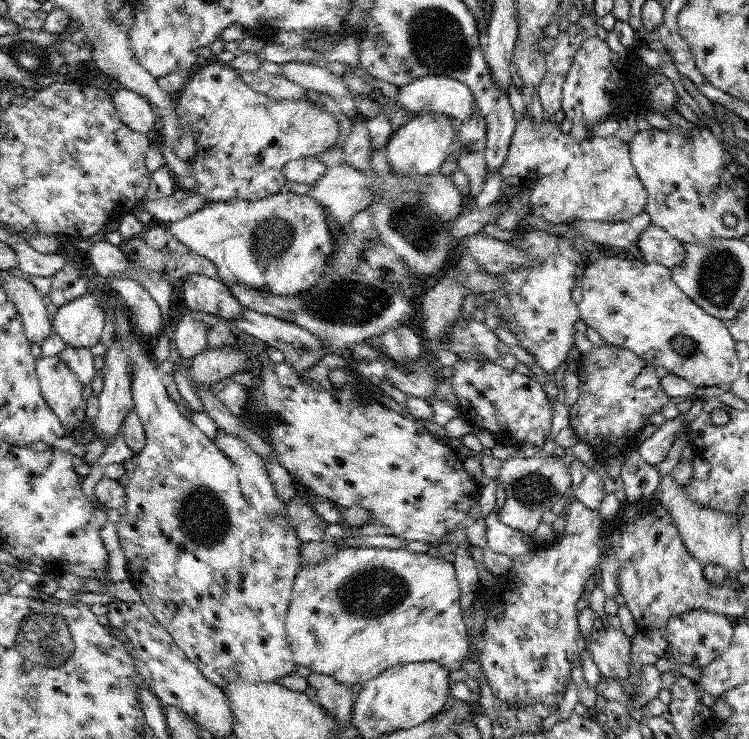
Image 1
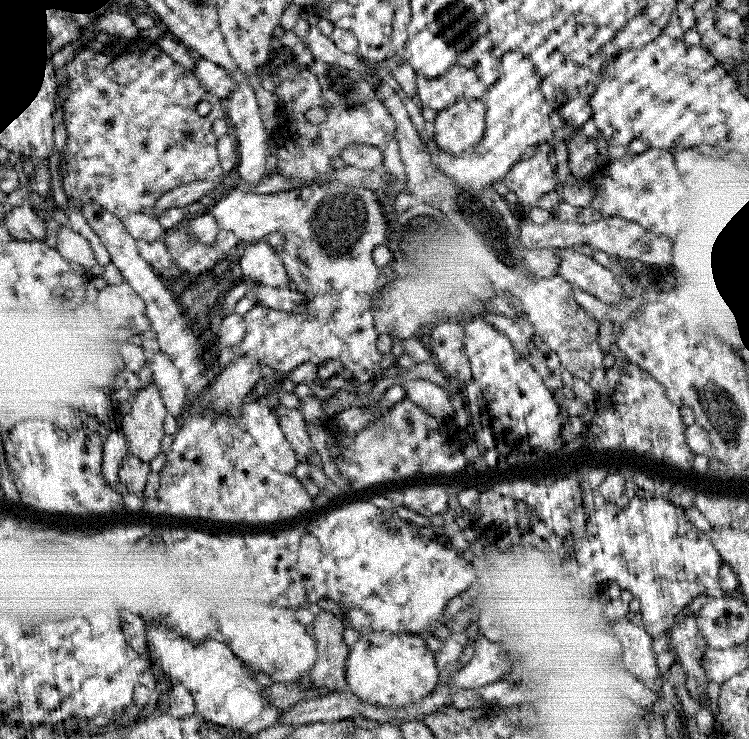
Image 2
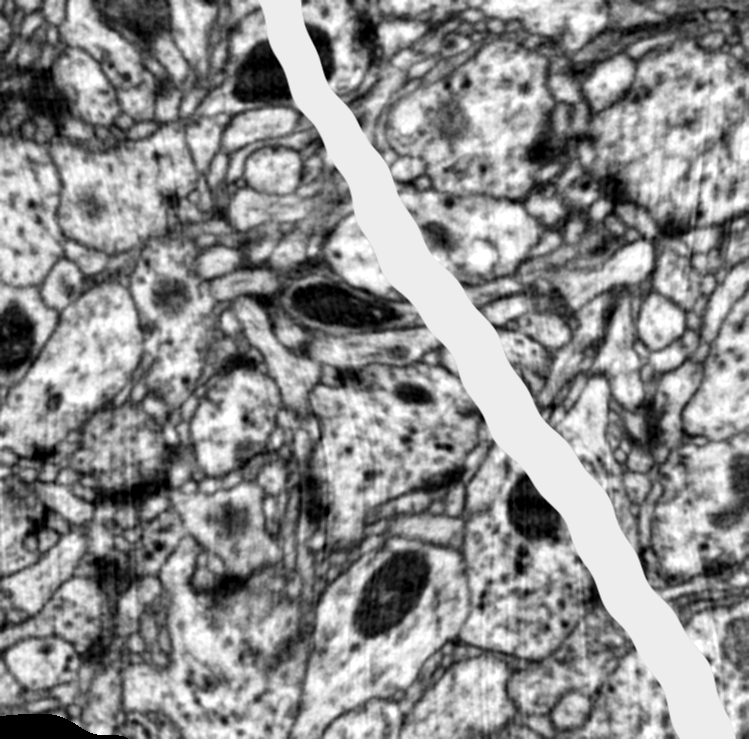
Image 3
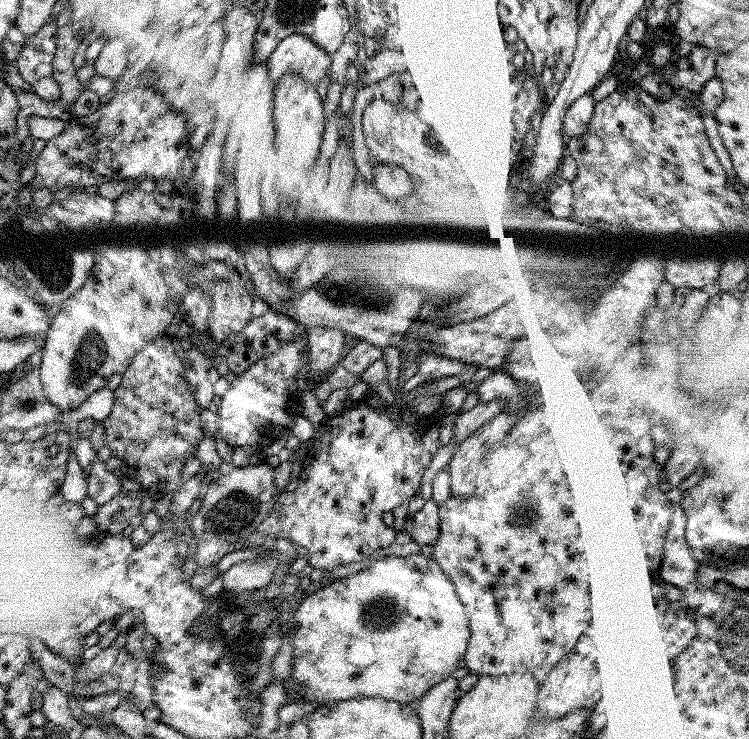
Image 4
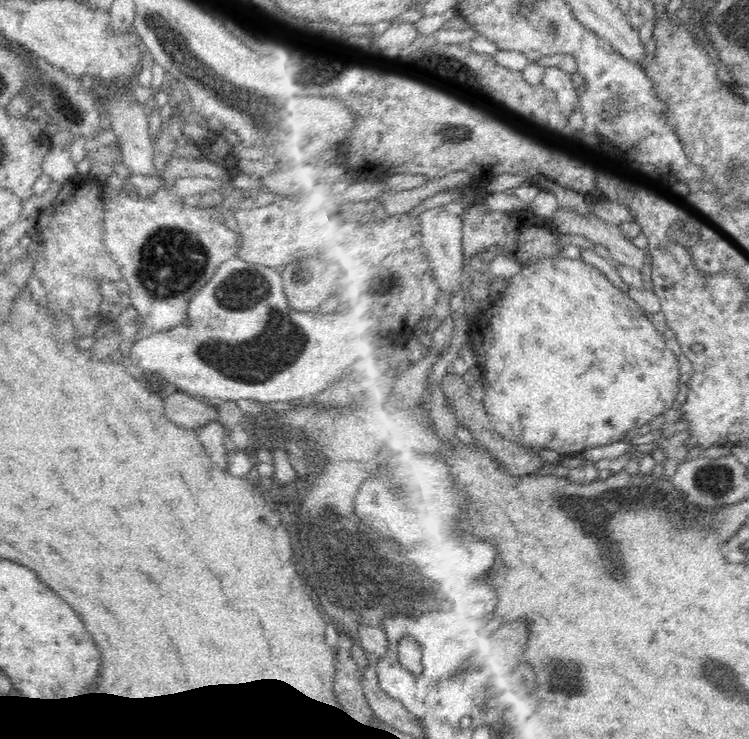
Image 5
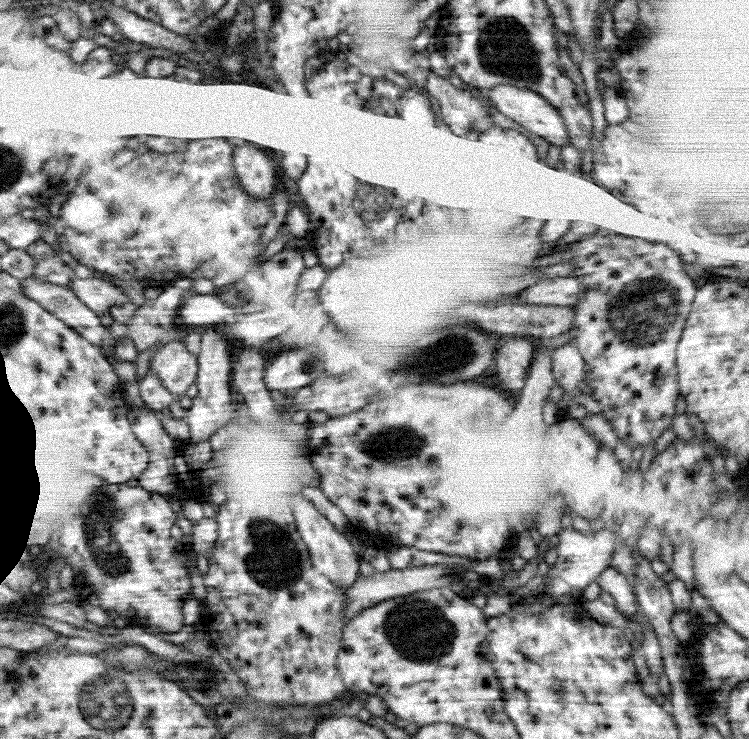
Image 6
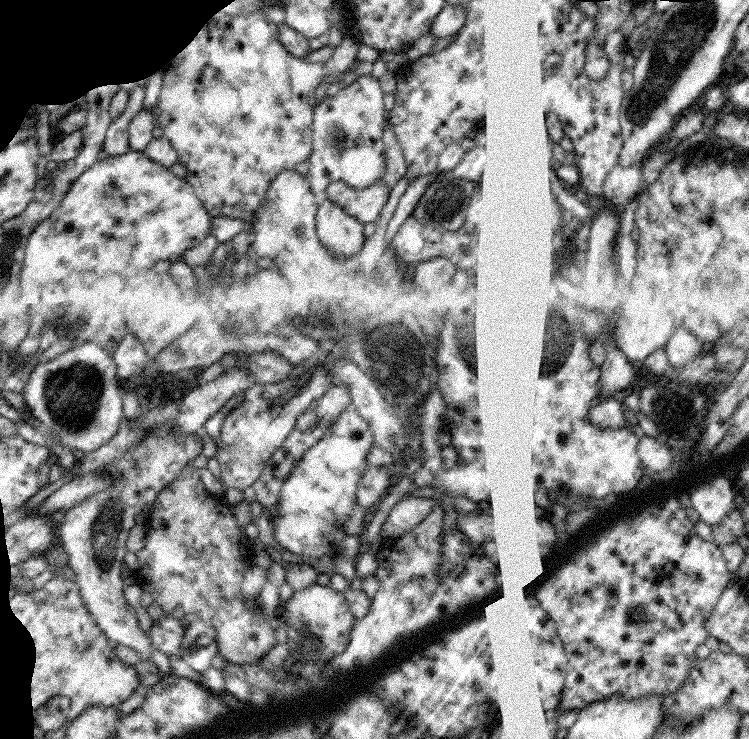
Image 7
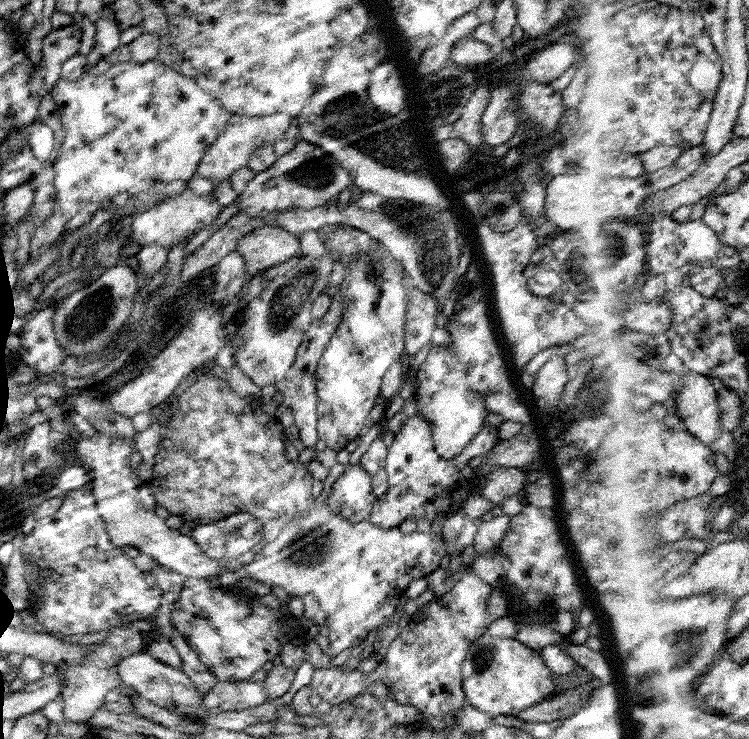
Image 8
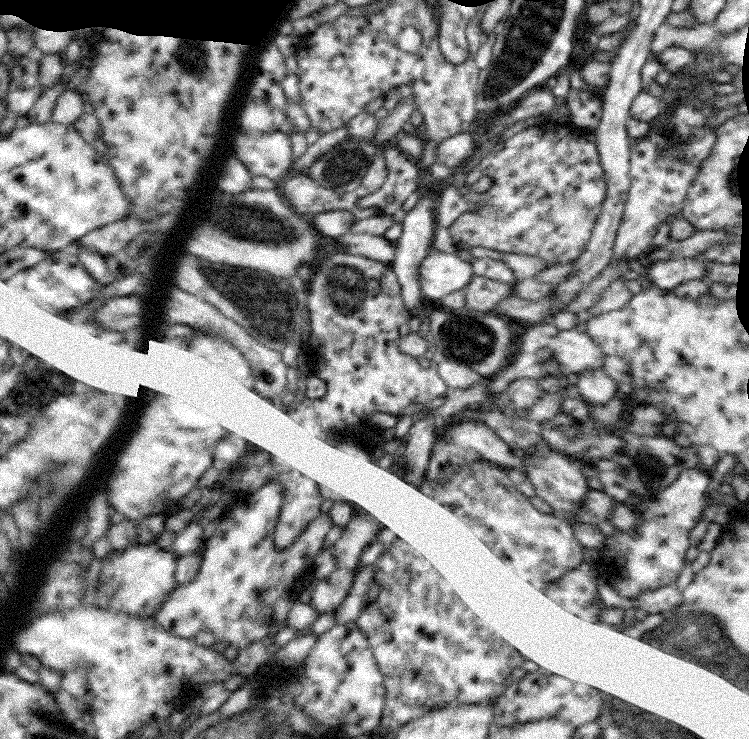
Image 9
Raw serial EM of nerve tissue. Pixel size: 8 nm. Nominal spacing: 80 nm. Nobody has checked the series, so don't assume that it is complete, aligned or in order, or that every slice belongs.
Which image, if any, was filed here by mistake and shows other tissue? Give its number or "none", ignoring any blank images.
5

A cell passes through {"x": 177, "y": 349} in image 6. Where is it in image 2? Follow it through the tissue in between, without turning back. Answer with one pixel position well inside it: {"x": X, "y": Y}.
{"x": 119, "y": 307}

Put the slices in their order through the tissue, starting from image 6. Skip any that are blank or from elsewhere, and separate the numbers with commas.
6, 3, 1, 4, 2, 7, 9, 8

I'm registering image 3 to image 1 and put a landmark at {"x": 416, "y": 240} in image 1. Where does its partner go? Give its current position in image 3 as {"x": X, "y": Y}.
{"x": 256, "y": 249}

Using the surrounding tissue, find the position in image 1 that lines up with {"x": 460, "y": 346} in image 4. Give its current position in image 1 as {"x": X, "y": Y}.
{"x": 261, "y": 359}

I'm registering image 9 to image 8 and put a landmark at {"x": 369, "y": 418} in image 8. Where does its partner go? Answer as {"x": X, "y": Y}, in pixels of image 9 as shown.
{"x": 196, "y": 493}

